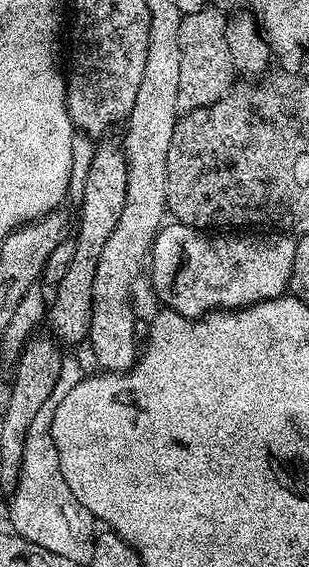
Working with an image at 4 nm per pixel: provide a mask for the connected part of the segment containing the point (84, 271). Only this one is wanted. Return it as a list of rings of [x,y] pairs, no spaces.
[[[94,149],[91,160],[91,172],[87,174],[87,189],[83,192],[83,200],[79,203],[81,210],[81,227],[77,230],[74,243],[74,256],[67,266],[63,280],[55,288],[53,300],[47,306],[47,325],[52,337],[62,347],[68,348],[76,342],[84,343],[89,336],[91,312],[93,311],[93,281],[95,268],[99,264],[99,252],[103,252],[103,244],[107,244],[107,236],[115,232],[115,224],[123,212],[123,204],[127,196],[127,164],[124,149]]]

